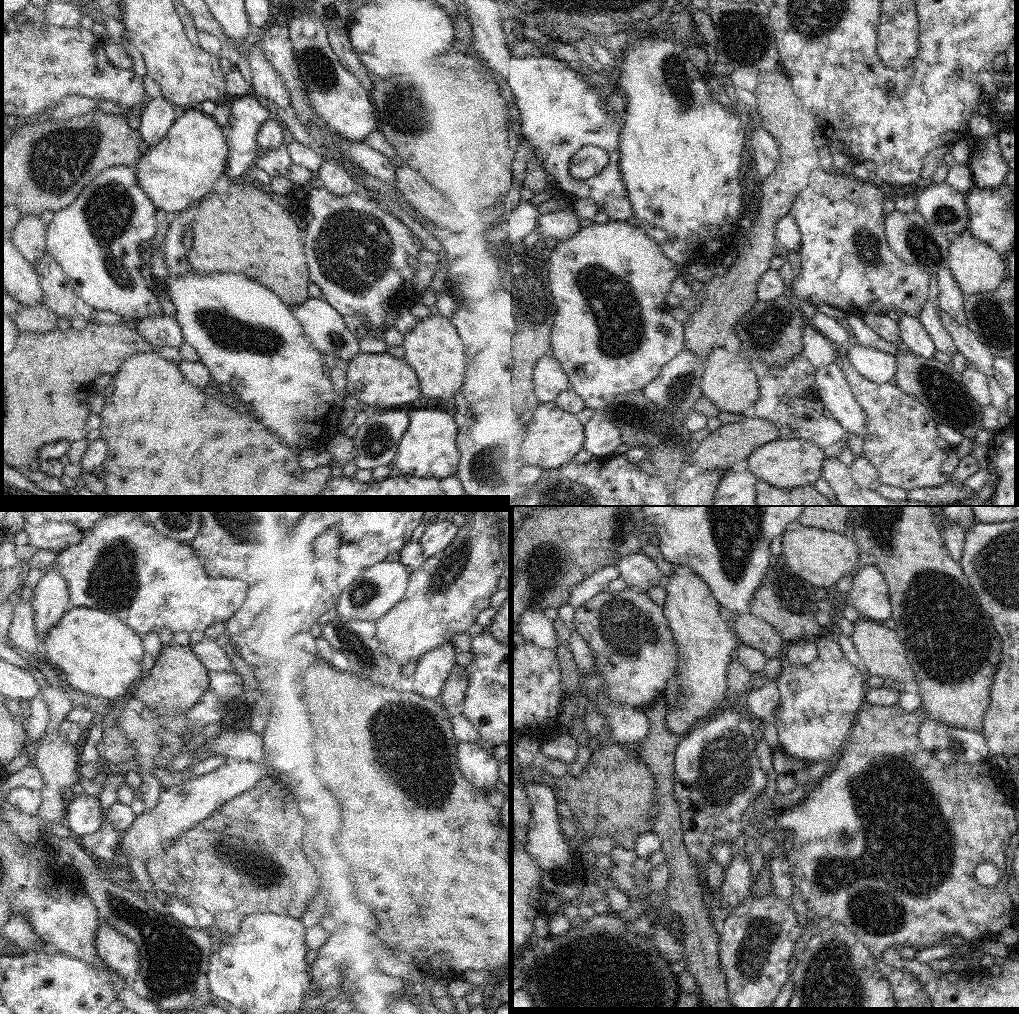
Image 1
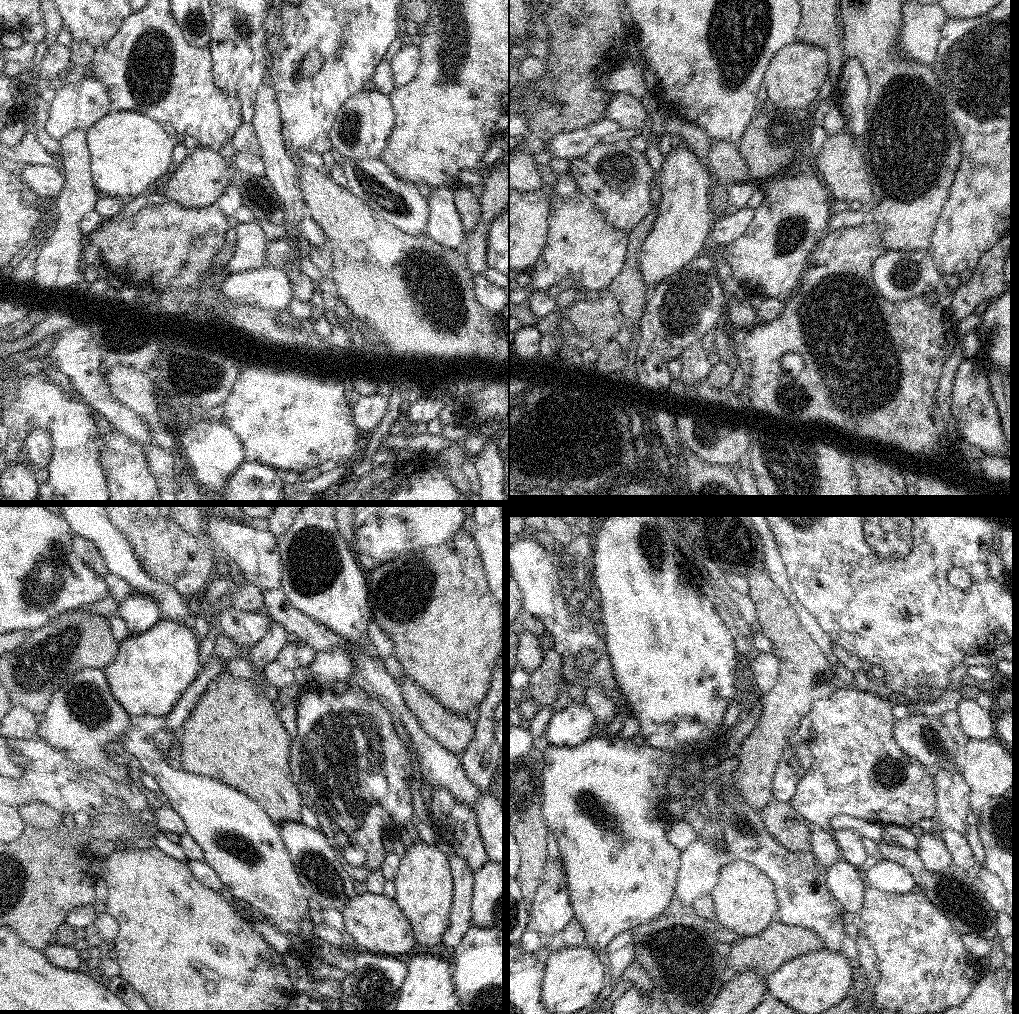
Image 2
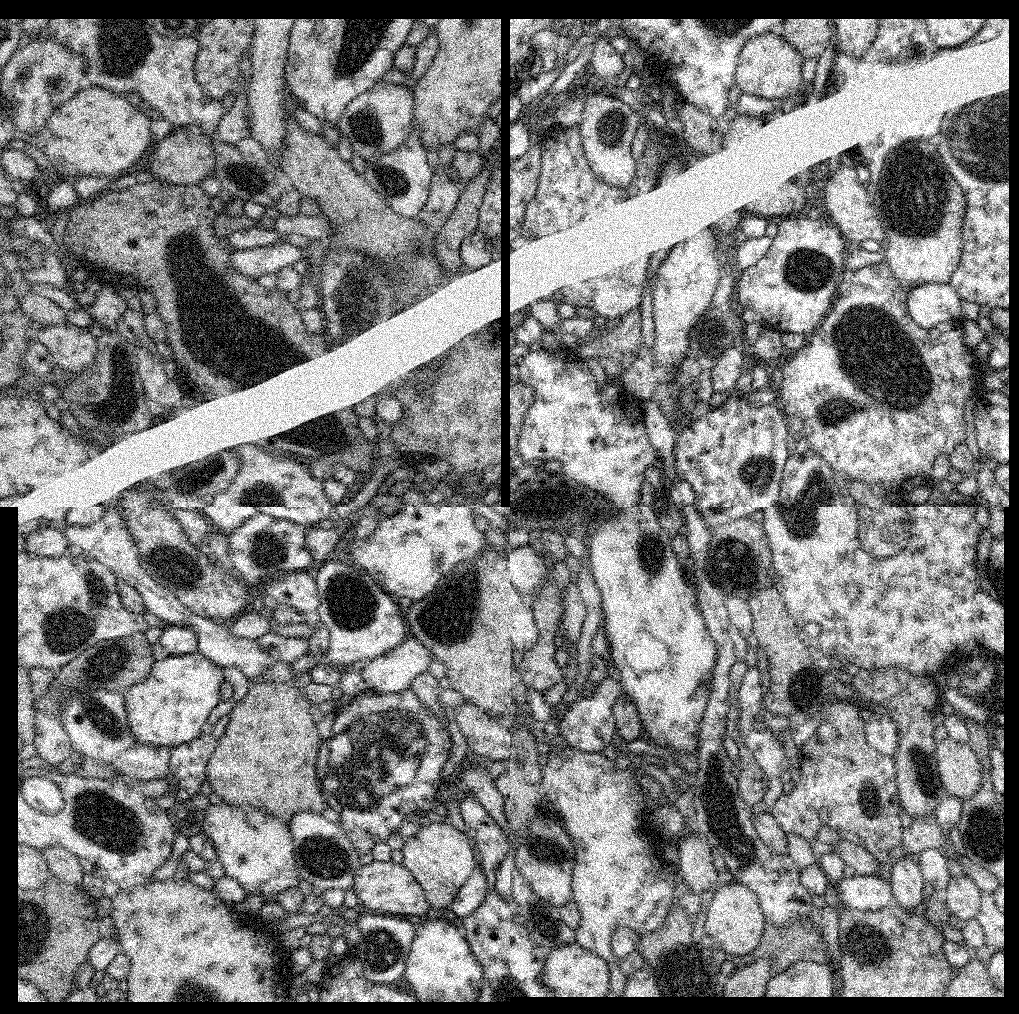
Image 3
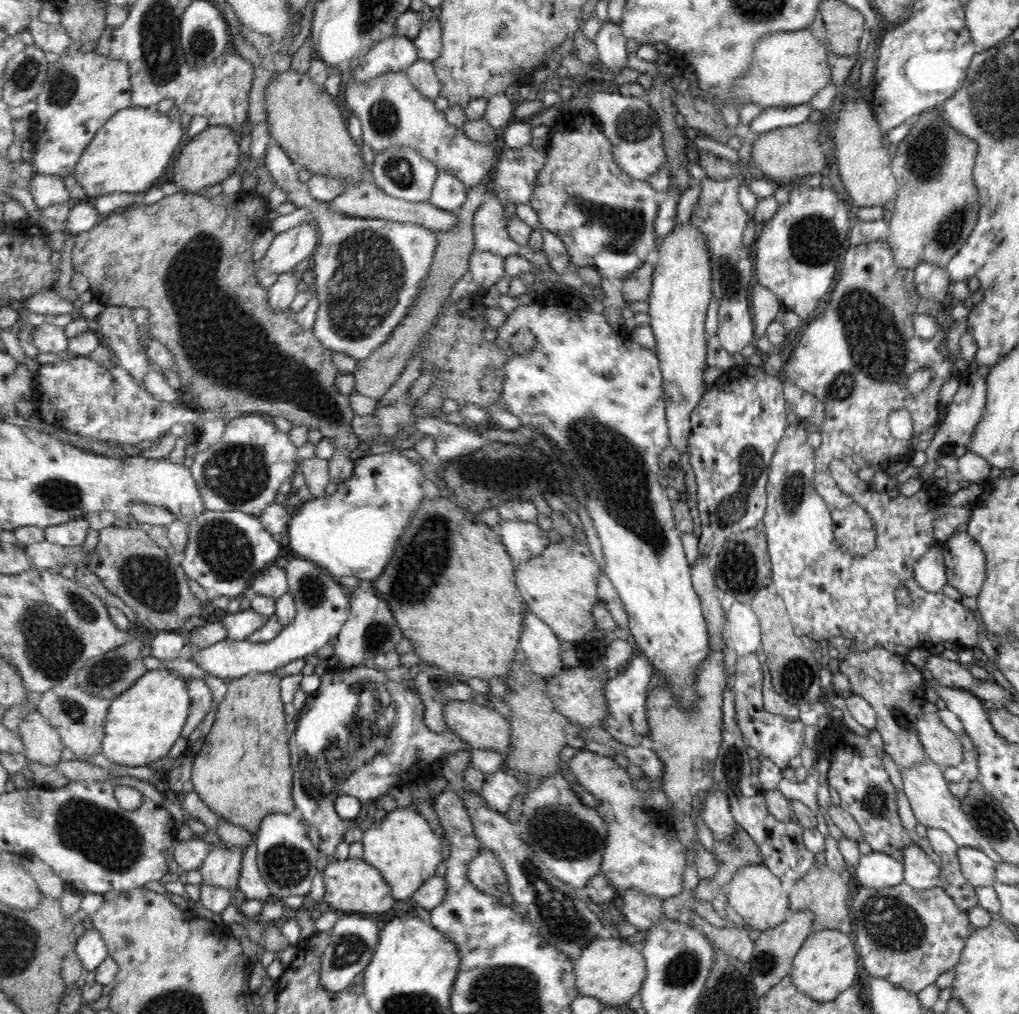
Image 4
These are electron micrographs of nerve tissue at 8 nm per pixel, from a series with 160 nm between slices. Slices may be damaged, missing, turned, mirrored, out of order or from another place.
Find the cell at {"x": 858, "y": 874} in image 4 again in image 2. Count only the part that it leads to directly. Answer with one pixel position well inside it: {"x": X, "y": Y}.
{"x": 889, "y": 876}

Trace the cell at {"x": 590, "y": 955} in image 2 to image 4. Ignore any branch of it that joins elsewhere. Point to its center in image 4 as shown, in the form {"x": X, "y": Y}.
{"x": 611, "y": 971}

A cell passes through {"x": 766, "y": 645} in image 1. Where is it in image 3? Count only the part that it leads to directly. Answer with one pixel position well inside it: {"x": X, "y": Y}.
{"x": 701, "y": 132}

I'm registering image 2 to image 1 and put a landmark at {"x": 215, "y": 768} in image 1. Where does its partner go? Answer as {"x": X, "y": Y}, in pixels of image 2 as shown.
{"x": 227, "y": 277}

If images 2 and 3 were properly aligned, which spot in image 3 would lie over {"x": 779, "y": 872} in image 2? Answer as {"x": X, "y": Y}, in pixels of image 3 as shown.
{"x": 769, "y": 888}

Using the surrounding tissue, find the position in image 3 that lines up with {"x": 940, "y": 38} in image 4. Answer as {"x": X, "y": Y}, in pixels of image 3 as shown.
{"x": 895, "y": 46}

